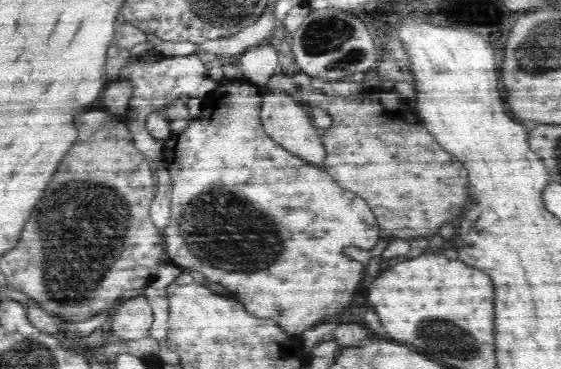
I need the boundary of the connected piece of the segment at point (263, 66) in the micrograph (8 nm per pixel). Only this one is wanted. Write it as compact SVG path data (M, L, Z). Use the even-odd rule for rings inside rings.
M269 41L241 53L239 67L243 71L243 78L255 86L261 86L267 85L283 69L283 63L280 53L273 48L273 41Z

